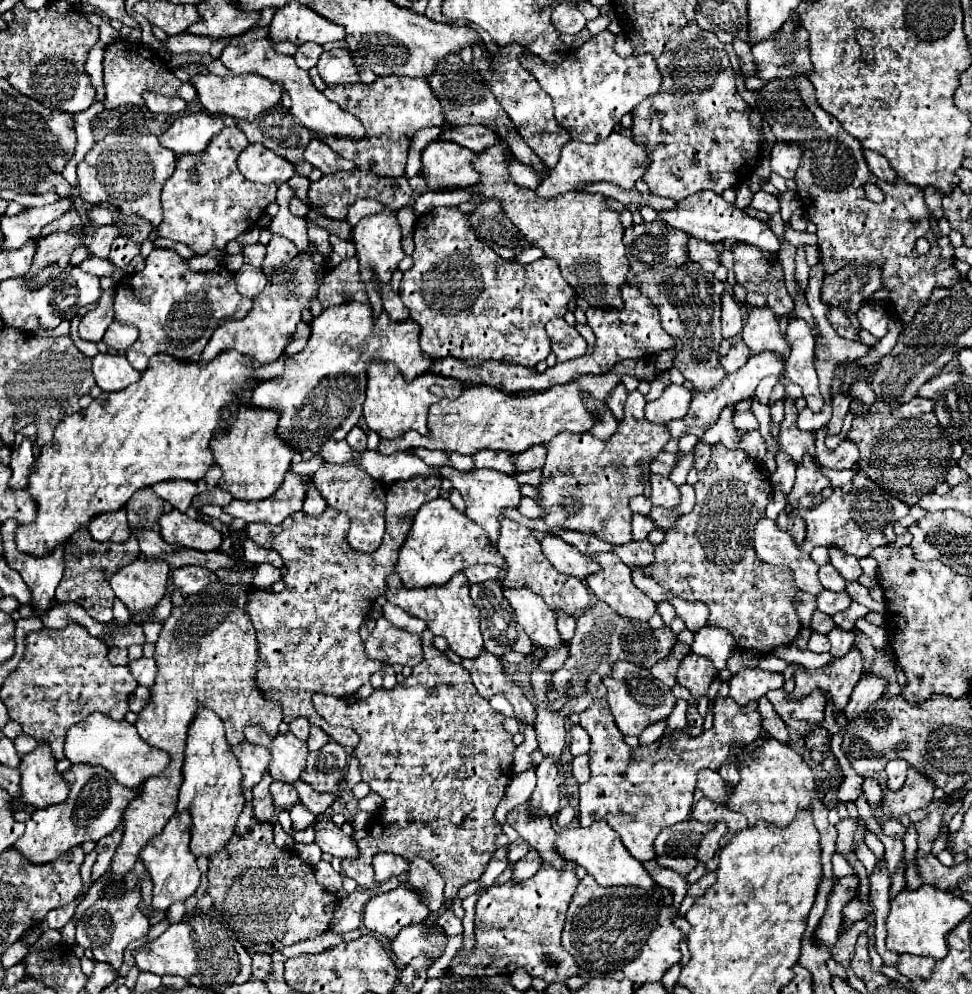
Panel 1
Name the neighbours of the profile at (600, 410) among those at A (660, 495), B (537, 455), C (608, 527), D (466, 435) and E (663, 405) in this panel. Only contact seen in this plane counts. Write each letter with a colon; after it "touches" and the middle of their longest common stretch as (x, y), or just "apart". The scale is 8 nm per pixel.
A: apart
B: apart
C: touches (605, 439)
D: touches (588, 409)
E: apart

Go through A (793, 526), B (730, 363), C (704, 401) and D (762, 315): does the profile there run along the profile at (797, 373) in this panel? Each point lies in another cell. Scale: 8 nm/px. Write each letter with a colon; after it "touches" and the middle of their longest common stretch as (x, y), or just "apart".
A: apart
B: apart
C: touches (784, 368)
D: touches (789, 346)

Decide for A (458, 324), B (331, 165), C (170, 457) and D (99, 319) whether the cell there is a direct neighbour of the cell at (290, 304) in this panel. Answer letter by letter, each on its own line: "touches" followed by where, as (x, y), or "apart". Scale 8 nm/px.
A: apart
B: apart
C: touches (230, 350)
D: apart

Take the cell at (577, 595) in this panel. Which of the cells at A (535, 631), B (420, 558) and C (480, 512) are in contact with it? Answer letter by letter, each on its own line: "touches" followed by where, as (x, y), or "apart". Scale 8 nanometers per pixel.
A: touches (534, 593)
B: touches (501, 555)
C: touches (499, 529)

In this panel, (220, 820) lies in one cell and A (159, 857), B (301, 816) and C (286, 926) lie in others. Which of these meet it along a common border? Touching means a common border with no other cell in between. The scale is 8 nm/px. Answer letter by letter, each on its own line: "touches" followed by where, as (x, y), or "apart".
A: touches (190, 830)
B: apart
C: touches (232, 834)

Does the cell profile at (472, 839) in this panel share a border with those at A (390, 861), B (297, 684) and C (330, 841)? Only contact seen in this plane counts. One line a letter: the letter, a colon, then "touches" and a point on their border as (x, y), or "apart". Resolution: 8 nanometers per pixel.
A: touches (385, 852)
B: touches (327, 721)
C: touches (357, 857)

